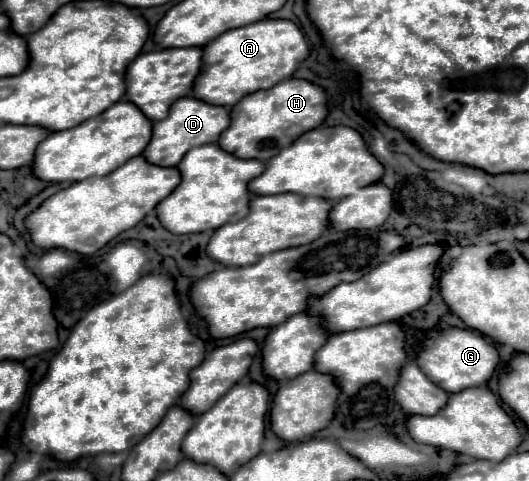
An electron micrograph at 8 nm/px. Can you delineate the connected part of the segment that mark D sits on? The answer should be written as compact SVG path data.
M194 96L180 98L170 106L170 114L166 120L154 122L152 140L144 150L144 156L148 162L158 166L178 166L184 154L192 146L204 146L216 142L220 134L228 128L228 122L230 122L230 114L226 106L208 106L208 102L200 102Z

